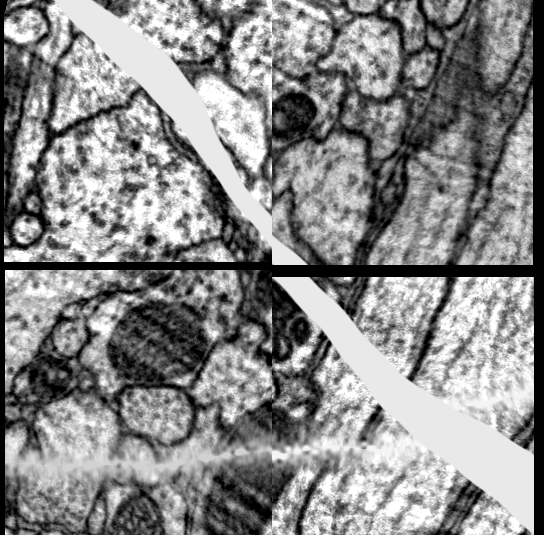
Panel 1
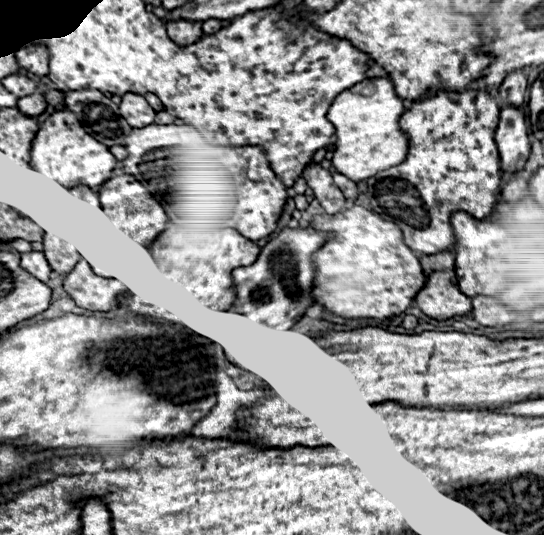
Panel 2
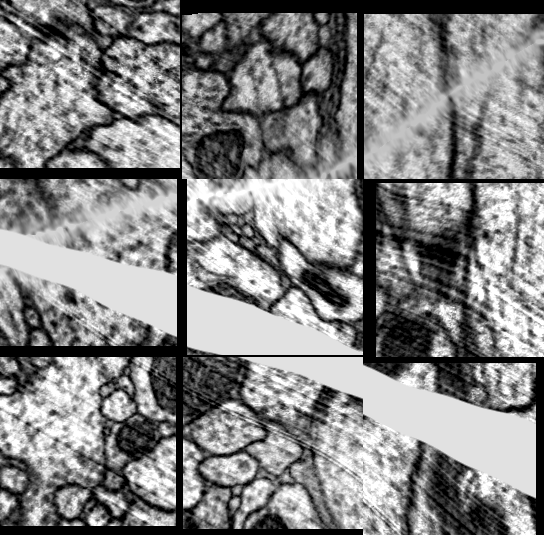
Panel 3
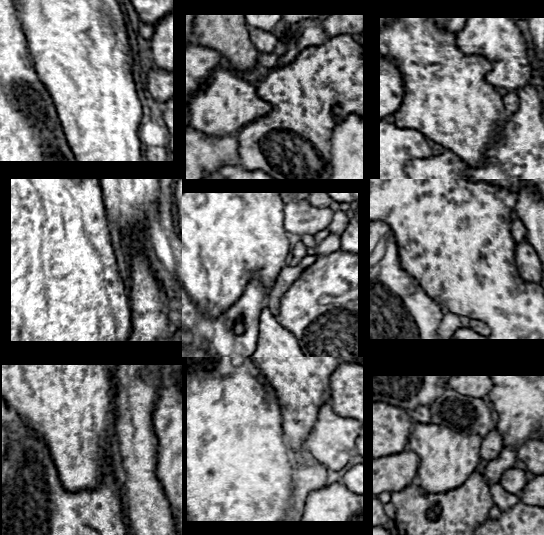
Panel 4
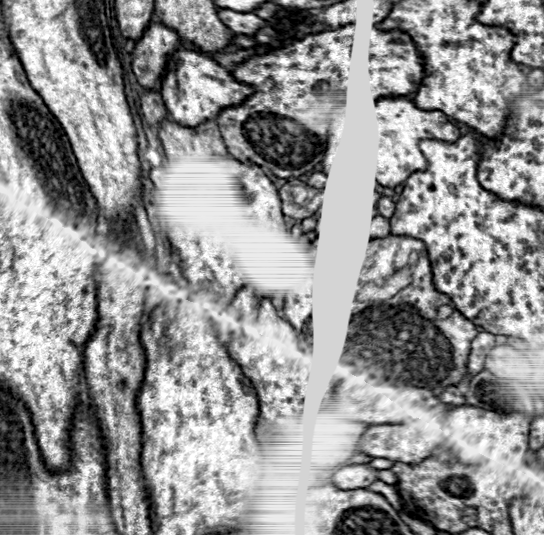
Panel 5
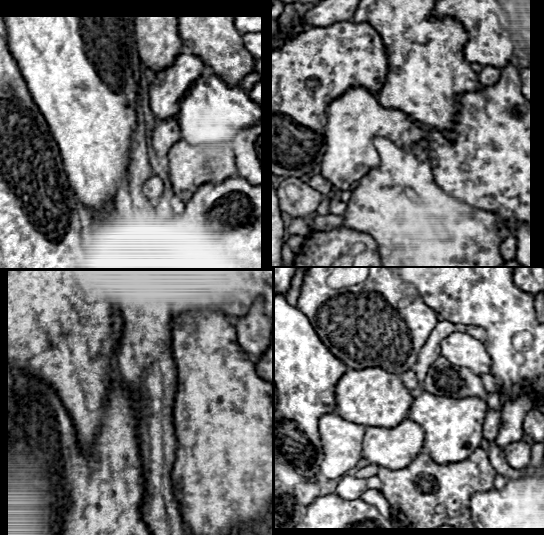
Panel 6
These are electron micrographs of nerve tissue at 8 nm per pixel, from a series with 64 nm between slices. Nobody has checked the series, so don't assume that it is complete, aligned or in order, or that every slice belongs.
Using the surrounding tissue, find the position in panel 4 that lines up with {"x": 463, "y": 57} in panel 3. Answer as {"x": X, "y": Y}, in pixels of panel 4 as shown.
{"x": 19, "y": 69}

